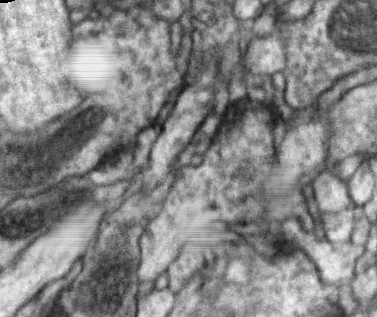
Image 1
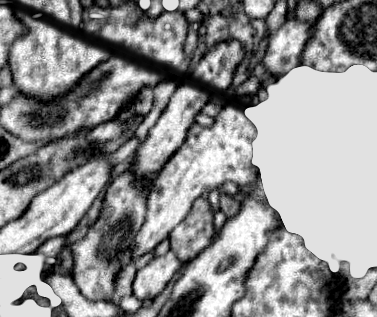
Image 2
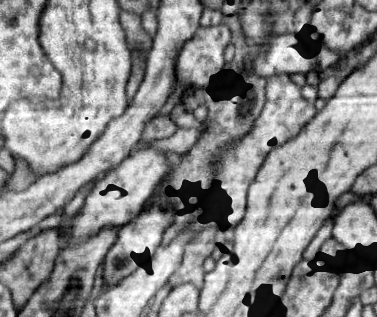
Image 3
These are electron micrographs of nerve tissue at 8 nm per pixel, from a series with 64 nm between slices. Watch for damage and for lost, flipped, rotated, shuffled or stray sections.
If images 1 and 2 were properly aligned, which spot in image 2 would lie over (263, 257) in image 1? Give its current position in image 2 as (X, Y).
(271, 221)

